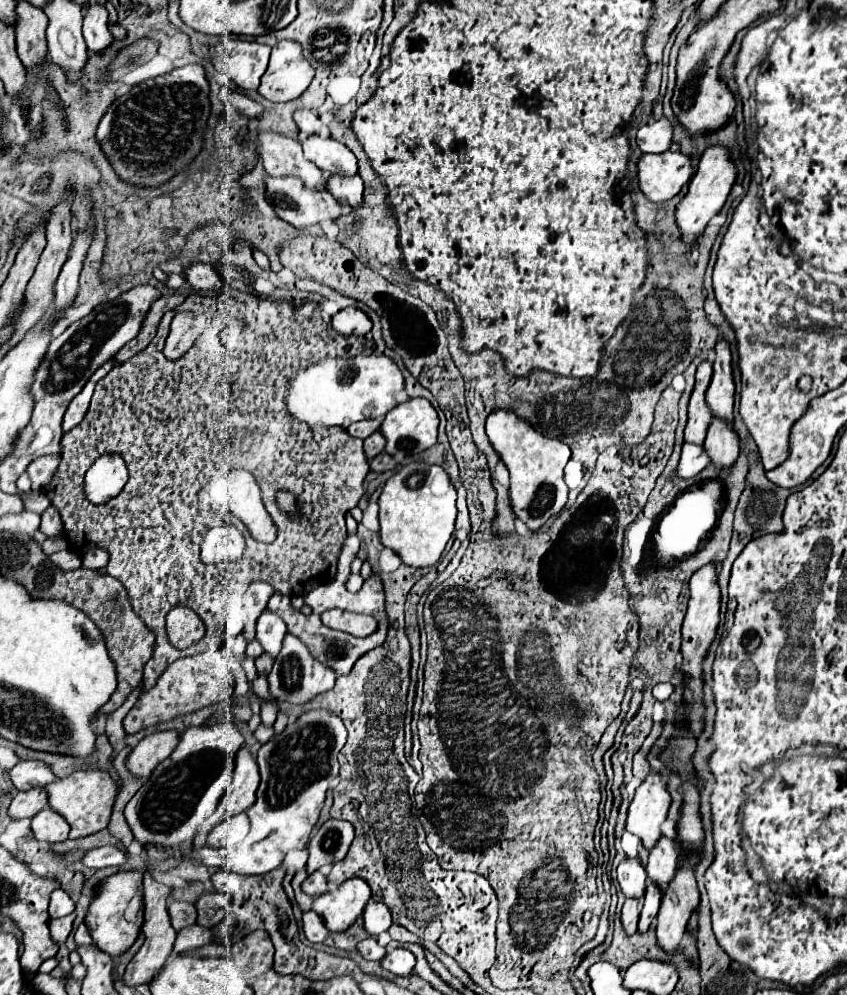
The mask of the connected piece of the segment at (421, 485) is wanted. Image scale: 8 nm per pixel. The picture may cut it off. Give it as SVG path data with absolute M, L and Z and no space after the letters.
M409 463L403 465L385 485L379 497L381 543L393 549L409 567L431 567L439 561L453 533L457 491L447 473L437 465Z

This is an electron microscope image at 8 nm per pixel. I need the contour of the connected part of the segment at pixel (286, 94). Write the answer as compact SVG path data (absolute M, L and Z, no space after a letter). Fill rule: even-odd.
M279 41L271 51L271 61L261 77L259 93L269 101L291 101L313 81L313 65L305 61L297 41Z

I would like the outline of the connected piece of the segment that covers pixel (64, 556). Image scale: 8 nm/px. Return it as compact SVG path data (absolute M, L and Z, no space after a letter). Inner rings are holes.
M63 549L63 551L53 553L49 559L51 559L57 567L61 567L61 569L65 569L65 571L69 571L69 569L79 569L79 567L81 567L79 555L75 555L75 553L69 551L69 549Z

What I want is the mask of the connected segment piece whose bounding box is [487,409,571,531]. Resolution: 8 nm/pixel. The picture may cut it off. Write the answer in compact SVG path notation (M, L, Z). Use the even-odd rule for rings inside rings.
M497 409L487 417L487 437L511 473L511 507L531 531L541 529L555 517L567 503L567 485L563 481L563 467L571 457L569 445L557 439L543 437L527 421L519 419L513 411Z

